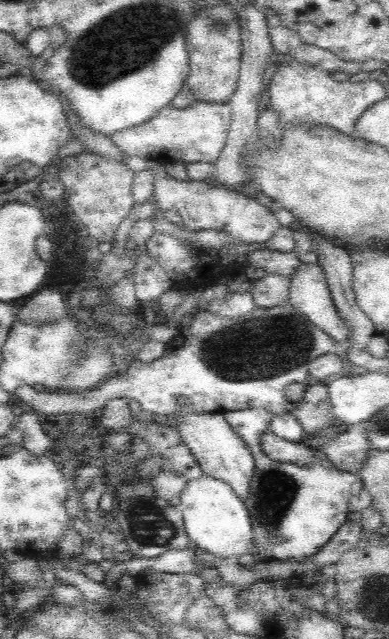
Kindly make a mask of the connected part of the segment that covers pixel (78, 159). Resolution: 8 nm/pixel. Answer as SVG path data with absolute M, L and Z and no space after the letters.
M79 153L57 161L59 181L63 183L65 195L79 221L87 227L87 233L97 243L111 243L117 235L119 225L127 219L133 209L133 177L135 171L119 161L109 161L95 153Z

